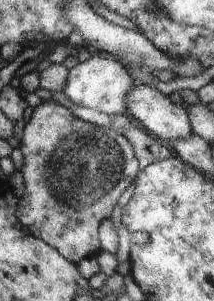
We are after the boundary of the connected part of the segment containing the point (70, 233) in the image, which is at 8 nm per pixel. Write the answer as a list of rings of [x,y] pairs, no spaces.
[[[53,99],[34,109],[21,140],[26,191],[17,214],[32,237],[41,239],[68,262],[88,262],[102,251],[100,226],[120,206],[120,198],[140,175],[140,162],[126,138],[110,127],[79,120]]]

